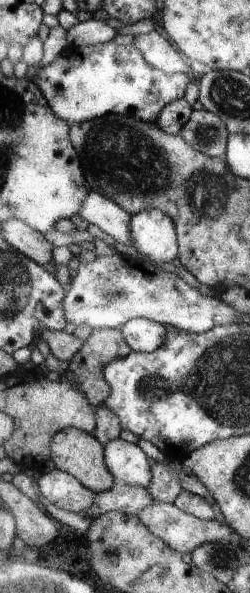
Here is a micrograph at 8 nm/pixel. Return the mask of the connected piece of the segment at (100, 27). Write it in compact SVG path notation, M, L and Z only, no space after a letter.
M89 20L80 22L66 31L68 45L79 47L111 42L117 35L113 27L104 21Z

